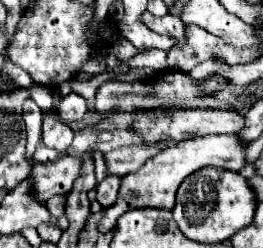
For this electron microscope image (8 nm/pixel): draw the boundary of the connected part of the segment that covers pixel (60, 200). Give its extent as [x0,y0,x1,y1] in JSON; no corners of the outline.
[46,194,67,217]

